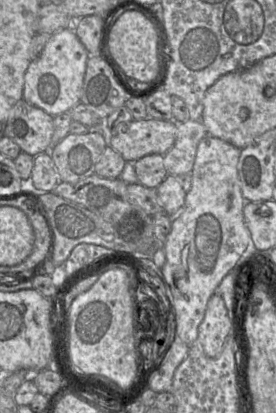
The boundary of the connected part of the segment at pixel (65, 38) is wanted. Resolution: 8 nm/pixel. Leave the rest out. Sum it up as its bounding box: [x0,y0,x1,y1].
[23,27,90,117]

